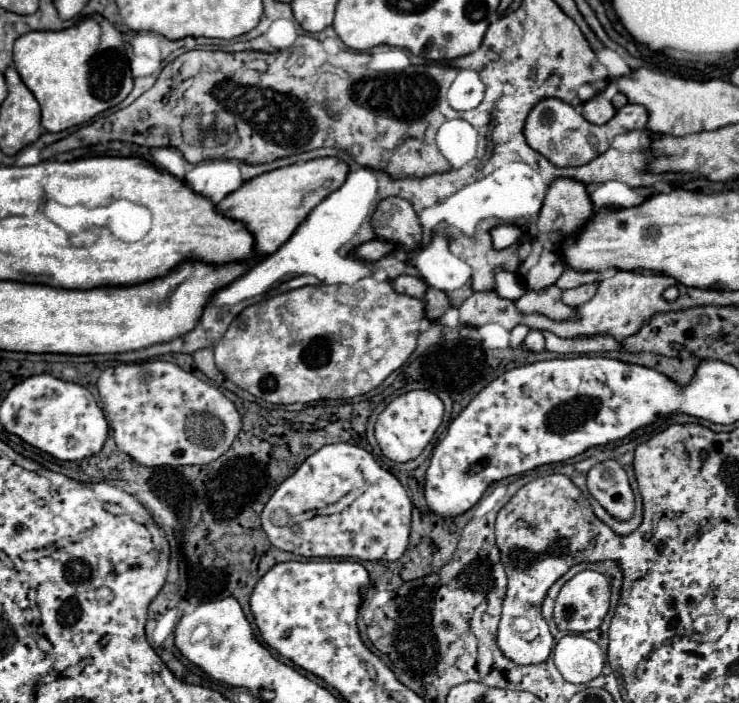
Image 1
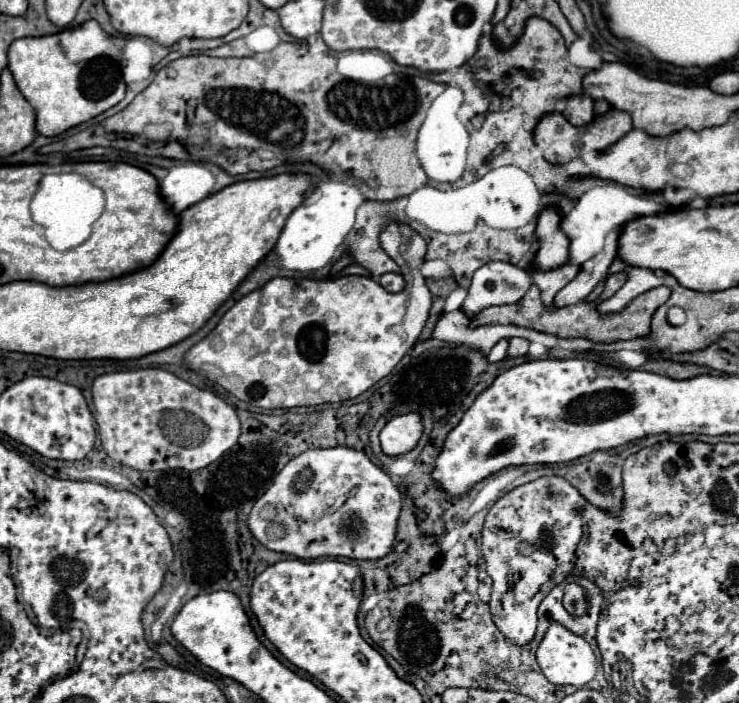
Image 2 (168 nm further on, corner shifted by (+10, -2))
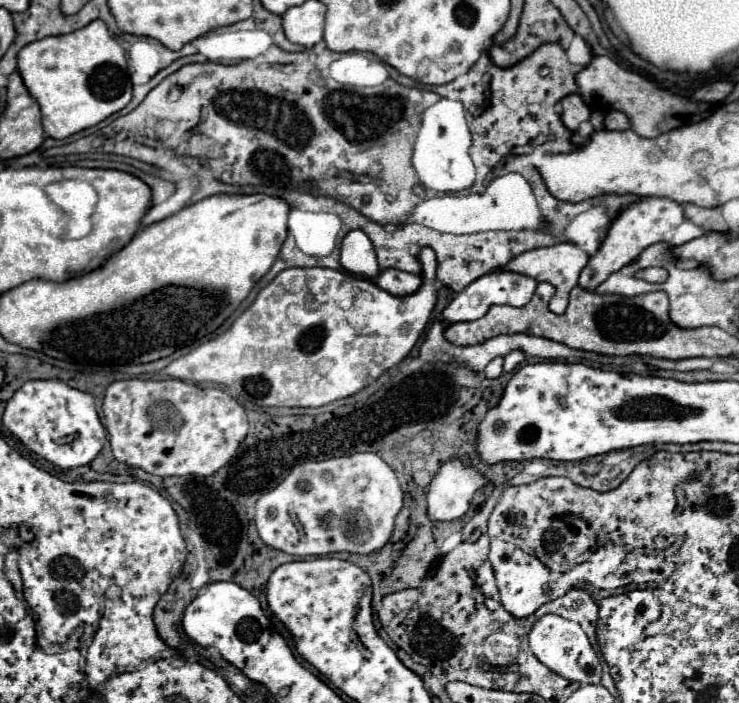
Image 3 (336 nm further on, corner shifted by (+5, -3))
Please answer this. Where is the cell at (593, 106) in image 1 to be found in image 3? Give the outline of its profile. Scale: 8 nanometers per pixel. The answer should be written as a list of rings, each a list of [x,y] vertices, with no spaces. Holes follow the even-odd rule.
[[[570,94],[570,96],[562,98],[560,104],[564,108],[562,110],[562,122],[564,122],[564,126],[568,130],[576,132],[582,122],[588,122],[590,120],[592,110],[586,106],[586,102],[582,102],[580,94]]]

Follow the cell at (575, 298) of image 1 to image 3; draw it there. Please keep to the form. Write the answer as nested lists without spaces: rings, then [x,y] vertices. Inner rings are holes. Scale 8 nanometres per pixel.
[[[642,198],[642,200],[626,206],[616,216],[616,220],[610,224],[608,234],[606,234],[604,242],[600,244],[600,250],[590,258],[590,262],[582,270],[578,286],[582,286],[582,290],[592,292],[612,272],[616,272],[624,264],[632,262],[646,246],[656,244],[656,242],[670,242],[672,236],[674,236],[674,230],[682,222],[682,218],[684,218],[682,216],[682,206],[674,200],[668,200],[668,198]]]

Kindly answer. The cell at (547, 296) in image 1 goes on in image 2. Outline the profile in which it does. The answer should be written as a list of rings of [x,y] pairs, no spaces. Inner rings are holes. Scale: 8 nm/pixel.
[[[531,285],[529,293],[517,303],[517,305],[495,305],[495,307],[485,307],[481,313],[477,313],[469,327],[479,327],[479,325],[521,325],[521,327],[529,327],[541,333],[549,333],[549,335],[557,335],[563,339],[571,339],[571,337],[583,337],[589,339],[593,343],[615,343],[615,341],[623,341],[623,339],[637,339],[637,337],[645,337],[651,333],[651,317],[653,313],[667,301],[669,297],[669,289],[667,287],[657,287],[651,291],[641,293],[639,297],[635,297],[623,311],[619,313],[599,313],[597,311],[597,301],[589,303],[589,301],[579,301],[575,305],[567,305],[561,307],[557,311],[547,311],[541,303],[539,297],[539,289],[537,285]]]

